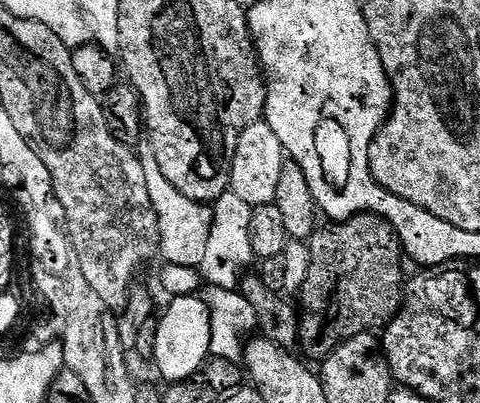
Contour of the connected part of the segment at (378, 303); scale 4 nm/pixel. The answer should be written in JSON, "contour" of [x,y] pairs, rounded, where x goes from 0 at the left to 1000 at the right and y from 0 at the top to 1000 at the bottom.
{"contour":[[[746,529],[723,548],[677,558],[646,591],[644,692],[635,692],[631,715],[619,730],[627,866],[633,866],[656,901],[671,898],[704,856],[744,831],[796,819],[823,789],[844,725],[840,608],[823,581],[823,566],[802,541],[788,538],[781,529]]]}

